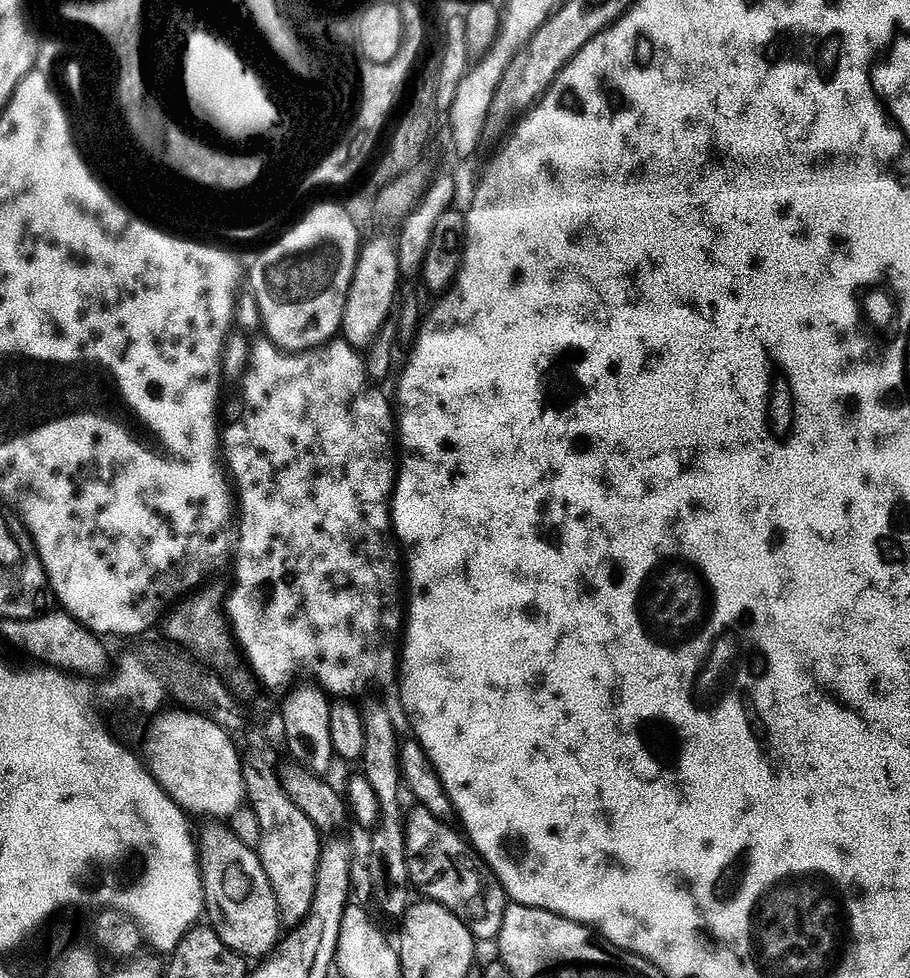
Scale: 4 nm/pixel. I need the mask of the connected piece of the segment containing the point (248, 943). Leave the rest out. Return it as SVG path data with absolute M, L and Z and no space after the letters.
M208 823L204 833L198 836L198 863L206 908L217 920L216 933L228 948L245 958L267 957L282 939L282 925L276 895L266 878L259 851L248 848L242 838L232 833L227 823Z

